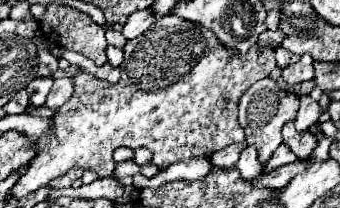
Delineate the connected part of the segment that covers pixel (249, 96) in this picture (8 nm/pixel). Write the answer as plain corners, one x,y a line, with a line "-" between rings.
264,78
242,94
238,108
240,108
240,126
244,128
244,134
246,134
246,144
254,146
258,150
260,164
266,164
272,152
282,144
282,136
280,136
282,126
288,120
296,118
298,96
286,94
284,90
278,88
276,82
272,82
270,78

